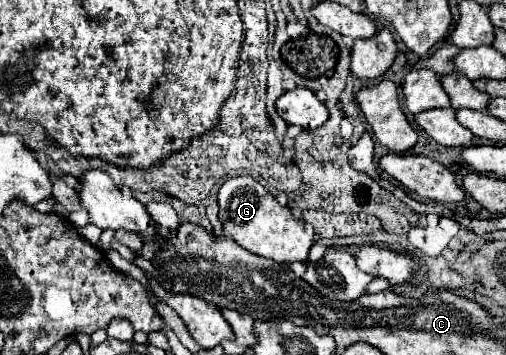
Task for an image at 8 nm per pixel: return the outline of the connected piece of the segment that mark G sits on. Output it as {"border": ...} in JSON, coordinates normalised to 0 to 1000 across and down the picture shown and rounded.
{"border":[[[466,496],[447,507],[431,535],[431,575],[443,654],[498,715],[561,744],[573,744],[581,732],[605,738],[609,704],[621,687],[617,631],[601,625],[597,614],[581,614],[573,586],[553,580],[549,563],[498,496]]]}

